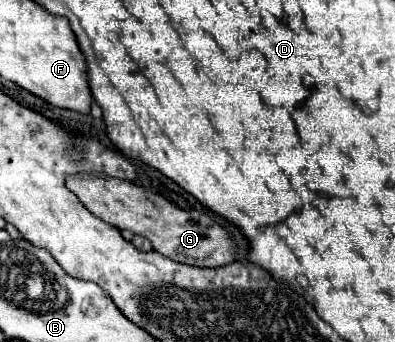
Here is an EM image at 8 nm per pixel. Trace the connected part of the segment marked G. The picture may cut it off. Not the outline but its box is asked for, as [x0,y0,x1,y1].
[67,175,235,267]

